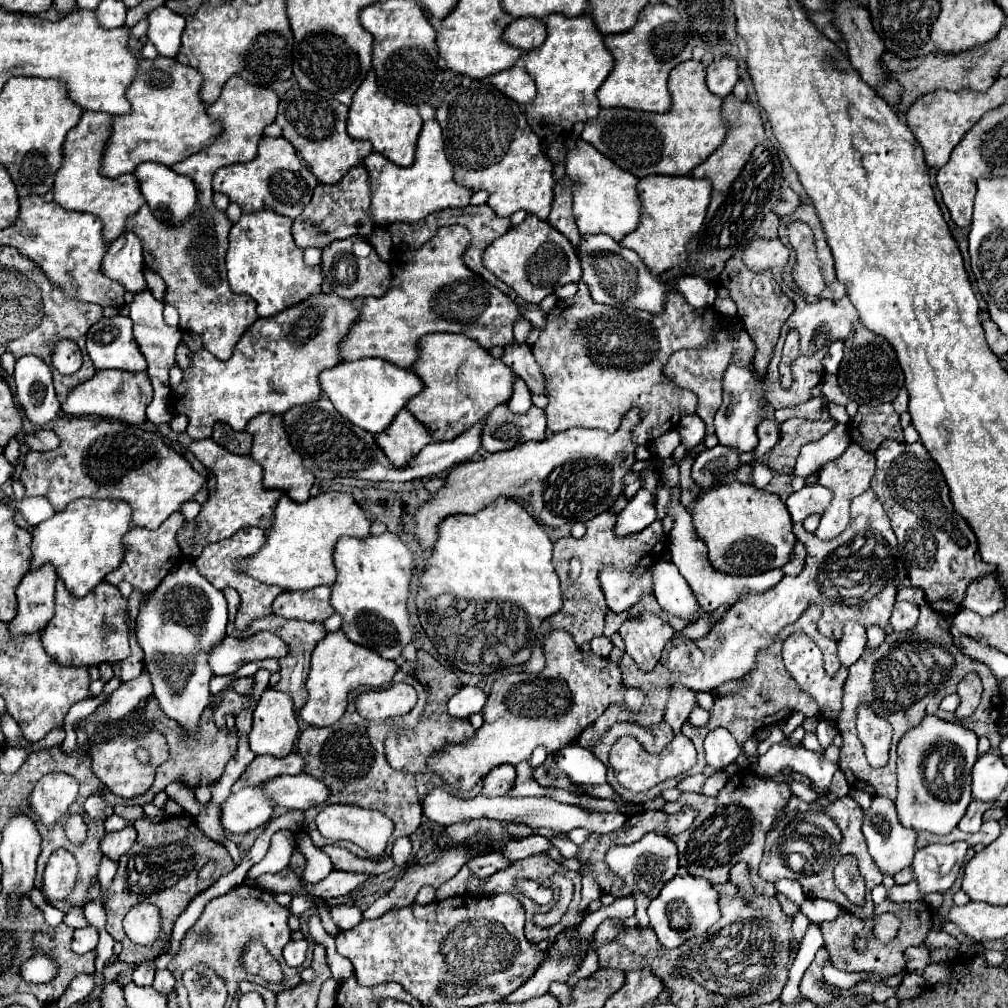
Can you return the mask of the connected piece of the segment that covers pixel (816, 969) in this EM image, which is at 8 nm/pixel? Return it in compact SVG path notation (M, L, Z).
M820 947L820 951L816 953L816 959L812 961L812 965L808 967L808 971L804 973L804 979L800 983L800 993L810 999L814 1005L822 1005L822 1003L832 1003L834 997L820 985L822 981L822 965L830 959L830 955L826 953L826 947Z

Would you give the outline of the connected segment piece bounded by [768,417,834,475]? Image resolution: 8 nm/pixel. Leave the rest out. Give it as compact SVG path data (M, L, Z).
M788 419L780 427L780 441L770 449L768 467L776 473L790 475L796 465L796 457L804 443L818 441L834 427L834 421L808 421L808 419Z

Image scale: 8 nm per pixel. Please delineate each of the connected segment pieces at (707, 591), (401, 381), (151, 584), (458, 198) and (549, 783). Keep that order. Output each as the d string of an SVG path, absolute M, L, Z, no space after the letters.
M670 487L670 503L666 505L666 515L674 519L674 527L668 535L668 549L670 549L670 559L682 573L682 577L688 581L696 601L704 611L714 611L722 603L738 603L750 593L764 593L772 589L782 577L782 569L772 569L754 577L738 577L738 575L728 575L722 571L716 571L710 561L708 561L708 547L706 543L696 535L696 529L692 525L692 515L690 511L680 503L680 487Z
M358 359L342 361L340 365L326 369L318 377L322 393L332 401L336 411L350 423L370 433L380 433L390 425L394 415L406 405L410 397L422 391L422 381L408 369L400 369L384 359Z
M176 511L172 513L156 531L148 531L142 527L134 527L130 529L124 537L124 559L122 565L106 575L106 581L110 581L112 585L118 585L120 581L128 581L132 587L140 589L142 593L148 593L152 589L156 589L156 585L162 581L162 577L166 577L166 573L170 571L170 567L180 559L180 547L176 543L176 531L180 529L180 525L184 523L184 517Z
M438 121L424 123L416 145L416 159L410 167L398 167L376 151L372 151L364 159L364 165L370 175L370 189L372 189L370 219L374 227L388 227L390 223L396 221L414 223L434 211L442 211L448 207L466 207L472 197L470 189L452 181L454 169L444 155L442 131Z
M554 753L548 755L548 759L544 761L544 765L540 765L540 767L534 769L534 777L544 787L570 789L574 793L582 793L581 789L574 787L569 782L569 779L564 773L556 771L556 755Z

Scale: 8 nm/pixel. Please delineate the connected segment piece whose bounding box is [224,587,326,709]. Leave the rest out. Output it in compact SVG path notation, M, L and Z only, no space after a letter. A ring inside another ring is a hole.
M230 587L224 589L224 597L226 597L226 601L228 601L228 629L226 629L228 635L232 635L232 637L240 637L240 639L246 639L246 637L250 637L250 635L254 635L254 633L258 633L258 631L272 631L272 633L276 633L278 637L282 637L282 639L288 643L288 647L290 647L290 655L284 657L284 659L280 659L282 679L280 679L280 683L276 685L276 689L288 693L288 695L292 697L292 701L294 701L294 707L296 707L296 709L302 709L302 705L304 705L306 699L308 699L306 679L308 679L308 669L310 669L310 655L312 655L316 643L326 635L324 625L322 625L322 623L308 623L308 621L290 621L290 619L278 617L278 615L272 613L272 615L266 615L266 617L254 619L244 631L238 631L238 629L234 627L234 619L236 619L238 607L240 607L240 597L238 597L238 593L236 593L234 589L230 589Z

